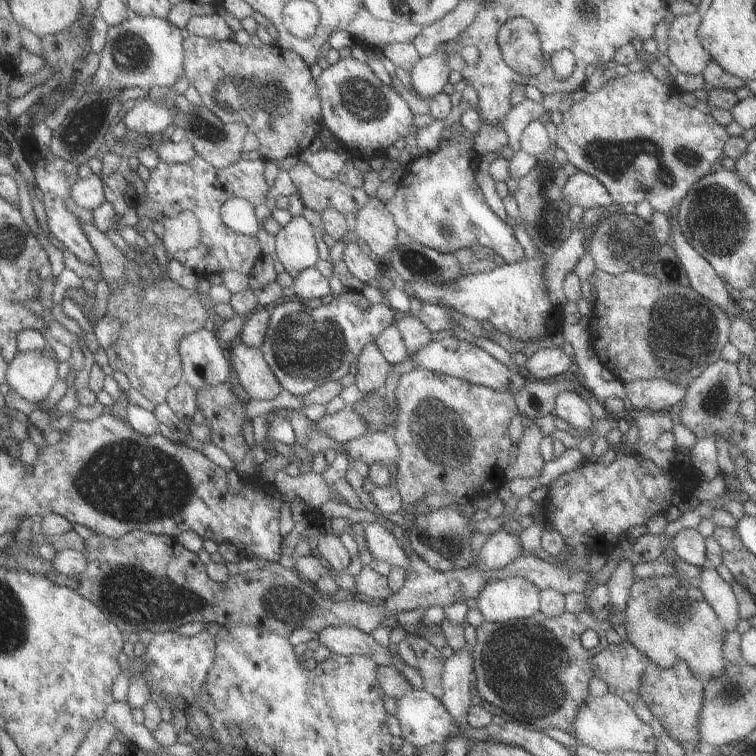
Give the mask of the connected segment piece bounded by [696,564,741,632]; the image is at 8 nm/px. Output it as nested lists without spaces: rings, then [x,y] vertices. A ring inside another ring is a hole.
[[[709,564],[701,567],[700,576],[696,579],[698,588],[702,588],[704,600],[710,604],[720,624],[726,627],[726,632],[734,631],[741,619],[738,616],[738,600],[730,584],[725,582],[718,570]]]

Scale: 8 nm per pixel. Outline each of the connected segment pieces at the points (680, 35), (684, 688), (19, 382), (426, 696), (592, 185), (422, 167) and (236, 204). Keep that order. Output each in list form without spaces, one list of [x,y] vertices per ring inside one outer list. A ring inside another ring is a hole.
[[[698,12],[676,16],[670,24],[667,56],[676,73],[701,75],[711,57],[700,44],[697,29],[701,17]]]
[[[678,660],[670,668],[660,668],[651,663],[640,678],[639,694],[668,736],[684,744],[687,750],[699,750],[703,746],[698,740],[698,714],[704,704],[704,690],[703,681],[696,678],[690,669],[684,660]]]
[[[27,348],[25,352],[19,352],[16,359],[10,364],[7,375],[7,390],[18,393],[24,399],[34,403],[42,403],[50,396],[54,386],[58,384],[58,372],[60,372],[60,360],[48,352],[38,352]]]
[[[414,689],[407,692],[403,697],[395,698],[398,700],[395,717],[399,720],[401,726],[400,736],[415,747],[431,745],[434,742],[443,744],[453,735],[461,732],[459,724],[451,714],[448,714],[441,699],[436,698],[433,694]]]
[[[581,171],[568,177],[562,190],[562,198],[570,207],[577,205],[585,210],[597,210],[598,206],[613,203],[606,188],[594,176]]]
[[[455,130],[453,137],[450,140],[440,141],[440,146],[434,152],[428,152],[416,157],[406,166],[405,176],[399,183],[394,198],[390,198],[385,203],[386,209],[392,214],[397,230],[403,230],[412,242],[418,242],[424,247],[438,250],[440,253],[454,253],[462,248],[480,245],[492,248],[498,256],[502,256],[502,259],[507,264],[518,262],[518,260],[525,258],[524,248],[520,246],[518,240],[514,237],[512,227],[489,208],[482,190],[475,180],[479,166],[478,154],[476,154],[473,145],[474,141],[467,140],[460,133],[460,130]],[[442,224],[448,226],[448,230],[450,230],[448,236],[444,236],[440,232]]]
[[[234,198],[222,208],[225,224],[244,235],[257,236],[260,232],[260,220],[256,214],[256,205],[244,198]]]

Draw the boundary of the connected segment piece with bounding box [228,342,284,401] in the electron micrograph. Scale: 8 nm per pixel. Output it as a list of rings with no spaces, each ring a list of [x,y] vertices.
[[[240,342],[234,344],[228,355],[242,387],[252,399],[274,400],[284,392],[262,350]]]

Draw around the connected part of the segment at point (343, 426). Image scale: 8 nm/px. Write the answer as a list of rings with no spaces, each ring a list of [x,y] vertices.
[[[347,405],[336,414],[332,414],[332,416],[325,415],[318,422],[318,429],[322,434],[327,434],[334,441],[344,444],[348,440],[366,434],[368,424],[358,412],[355,412],[350,405]]]

